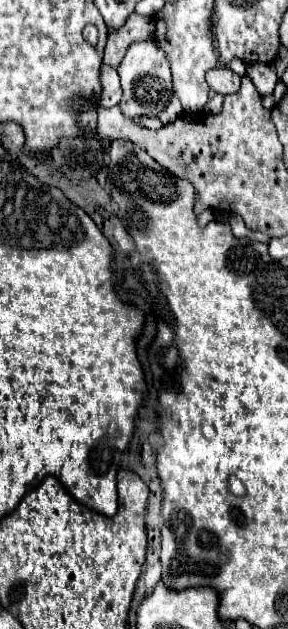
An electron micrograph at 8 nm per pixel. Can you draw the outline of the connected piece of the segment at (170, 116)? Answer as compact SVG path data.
M172 100L170 104L167 104L166 108L158 116L159 120L164 124L170 124L176 120L176 118L182 115L182 107L179 100Z

